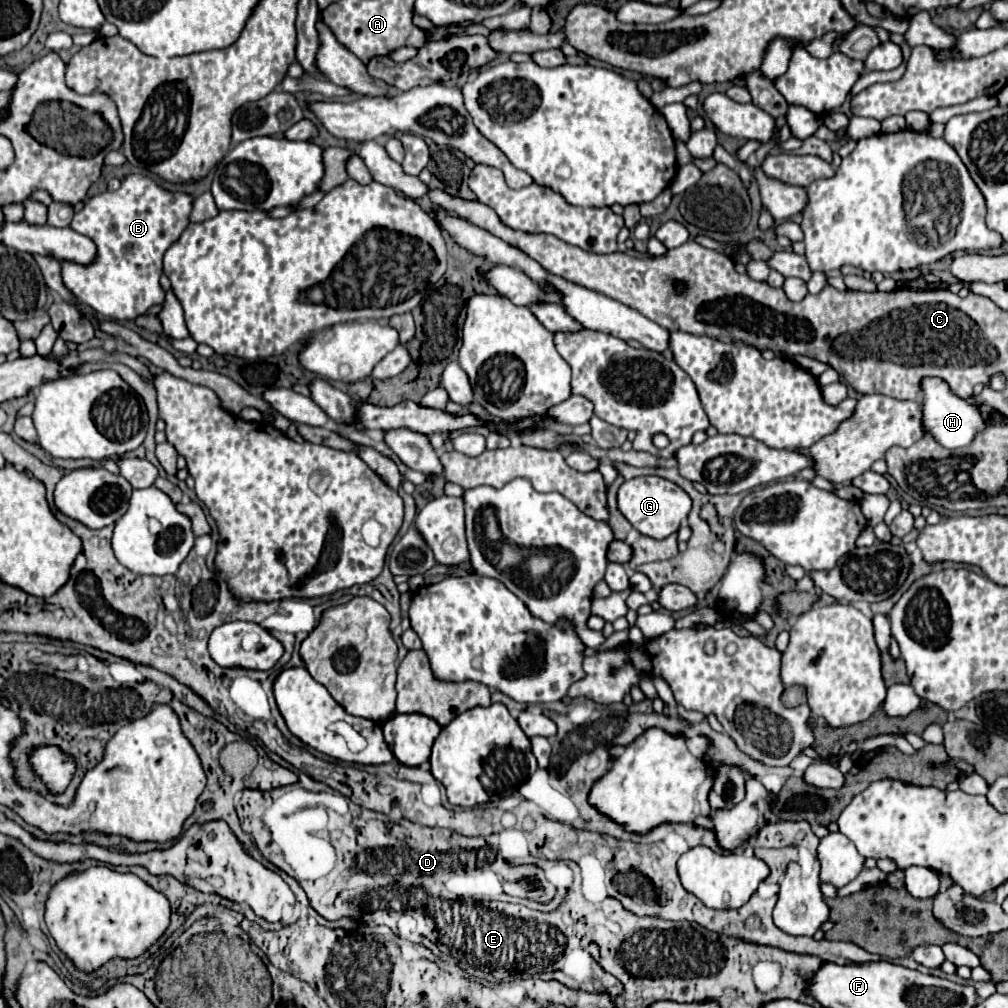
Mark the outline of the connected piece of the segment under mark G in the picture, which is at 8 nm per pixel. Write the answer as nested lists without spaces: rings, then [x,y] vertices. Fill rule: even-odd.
[[[640,476],[626,480],[618,488],[618,508],[624,514],[624,518],[644,536],[650,536],[654,540],[664,540],[670,534],[674,534],[682,520],[688,518],[692,510],[690,496],[674,482],[660,478],[660,476]]]

